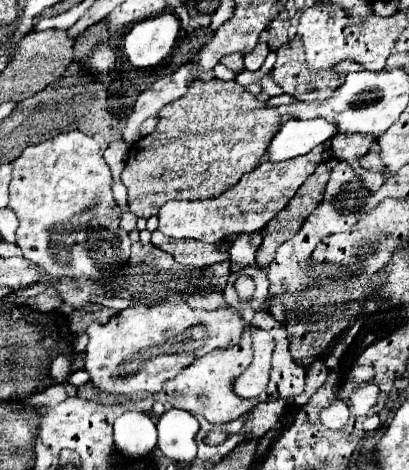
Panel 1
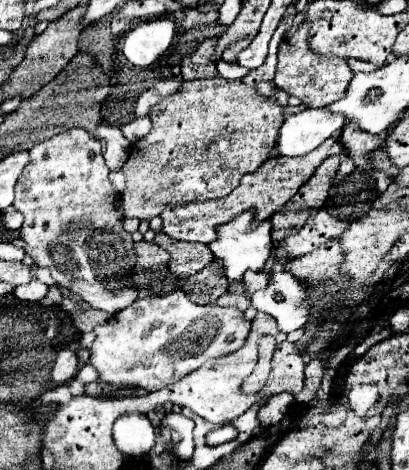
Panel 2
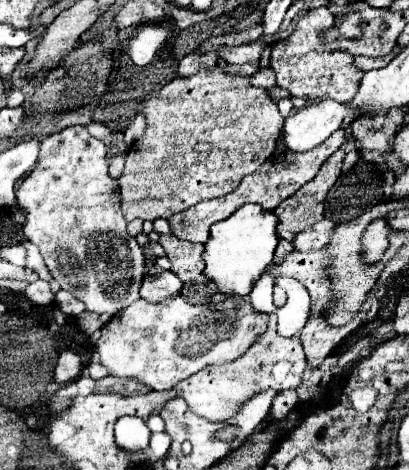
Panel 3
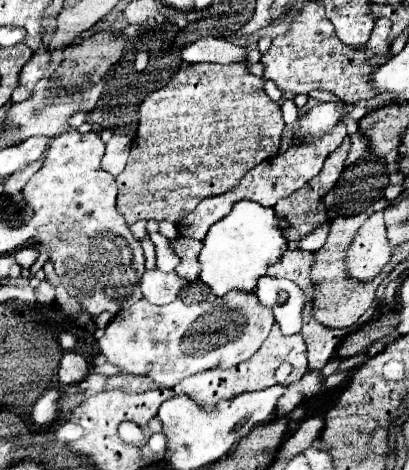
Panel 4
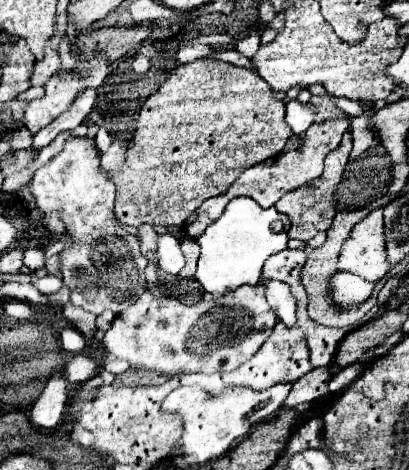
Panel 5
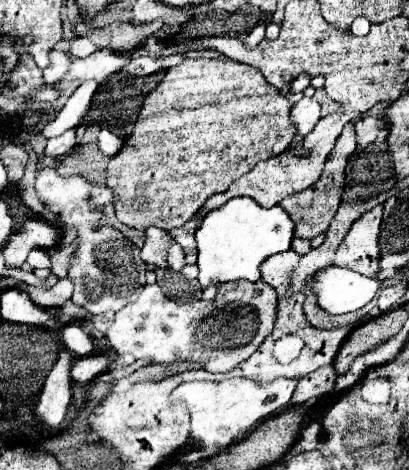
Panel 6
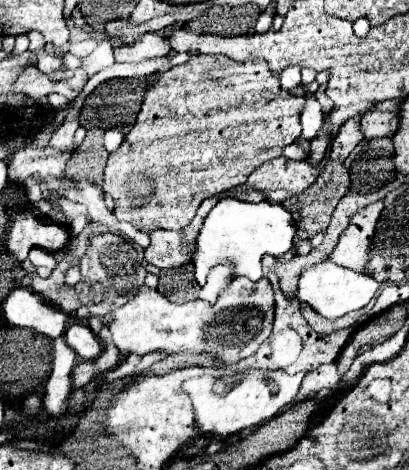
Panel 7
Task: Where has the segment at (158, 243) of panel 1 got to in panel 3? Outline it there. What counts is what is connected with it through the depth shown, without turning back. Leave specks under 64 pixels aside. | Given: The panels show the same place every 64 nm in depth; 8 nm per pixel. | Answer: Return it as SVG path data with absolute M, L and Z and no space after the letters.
M160 234L160 246L172 264L172 272L182 282L192 282L204 270L204 244L192 244L178 240L172 234Z

